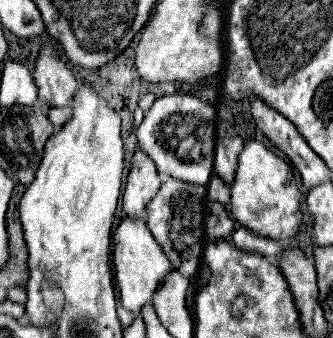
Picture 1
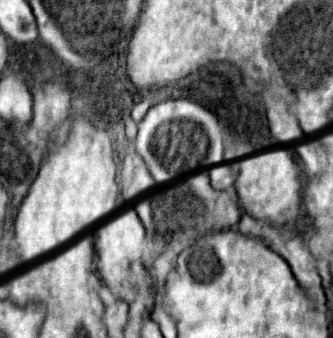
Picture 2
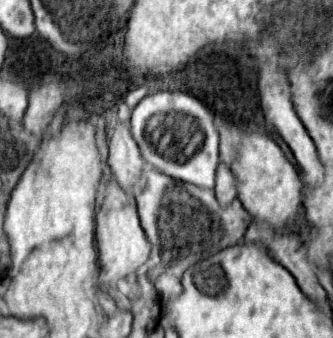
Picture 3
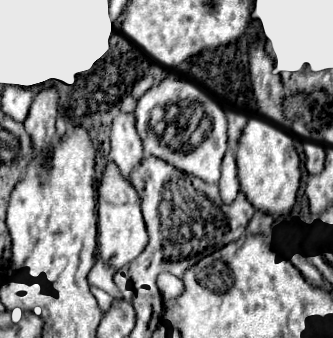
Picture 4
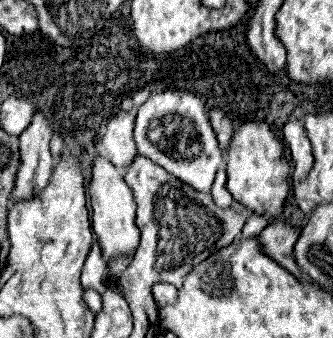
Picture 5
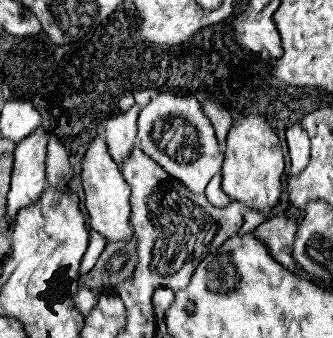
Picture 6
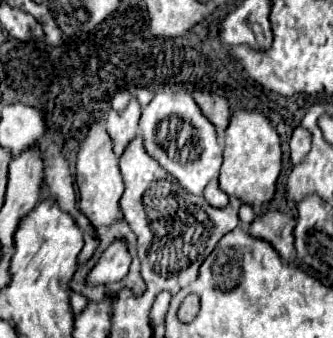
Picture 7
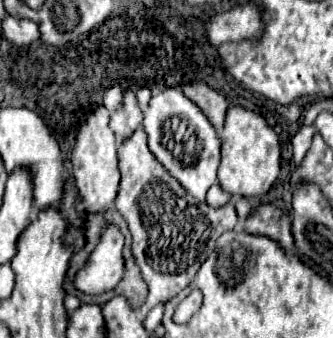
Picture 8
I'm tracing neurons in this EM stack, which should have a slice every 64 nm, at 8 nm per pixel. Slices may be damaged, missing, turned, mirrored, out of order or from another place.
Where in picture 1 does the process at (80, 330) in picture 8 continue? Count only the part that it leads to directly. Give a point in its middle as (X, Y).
(136, 336)

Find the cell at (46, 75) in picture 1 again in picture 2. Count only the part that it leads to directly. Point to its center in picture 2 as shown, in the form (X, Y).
(51, 102)

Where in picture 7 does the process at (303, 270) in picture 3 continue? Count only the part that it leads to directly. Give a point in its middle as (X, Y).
(276, 227)

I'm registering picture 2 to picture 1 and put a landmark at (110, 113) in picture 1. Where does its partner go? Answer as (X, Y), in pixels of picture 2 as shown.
(106, 127)

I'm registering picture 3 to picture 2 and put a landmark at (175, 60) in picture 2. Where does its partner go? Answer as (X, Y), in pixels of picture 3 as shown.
(172, 52)

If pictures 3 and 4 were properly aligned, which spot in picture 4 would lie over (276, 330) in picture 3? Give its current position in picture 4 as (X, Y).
(280, 323)

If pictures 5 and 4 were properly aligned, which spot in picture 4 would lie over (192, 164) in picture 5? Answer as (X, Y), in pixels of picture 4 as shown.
(198, 153)

